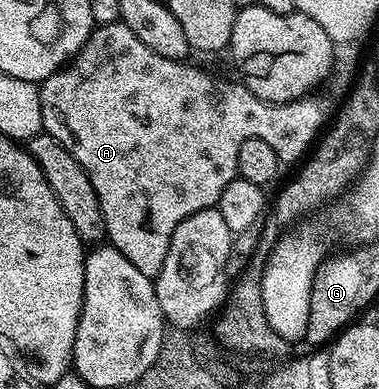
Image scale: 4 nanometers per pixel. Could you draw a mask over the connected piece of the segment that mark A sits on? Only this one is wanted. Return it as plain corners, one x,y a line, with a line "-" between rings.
111,22
105,26
96,26
72,61
55,70
46,81
39,83
43,133
54,136
54,140
58,140
58,144
62,144
62,148
66,148
66,152
70,152
70,156
74,156
74,160
82,164
98,198
107,241
118,252
122,252
122,256
126,256
126,260
130,260
130,264
134,264
134,268
138,268
142,276
153,280
162,270
166,252
170,248
170,240
174,236
174,228
178,228
178,224
182,224
182,220
186,220
186,216
190,216
195,210
213,209
216,201
222,196
222,188
226,188
226,184
230,184
230,180
237,177
236,161
238,148
242,148
242,140
266,140
266,144
274,148
281,163
299,163
309,153
310,147
317,141
318,135
325,129
330,118
327,104
316,98
317,96
295,98
292,102
263,102
258,96
254,96
254,92
244,87
243,81
223,82
222,79
215,78
214,75
207,74
190,63
188,60
166,60
166,56
158,56
158,52
146,48
146,44
142,44
142,40
138,40
138,36
134,36
134,32
130,32
130,28
126,28
124,22

